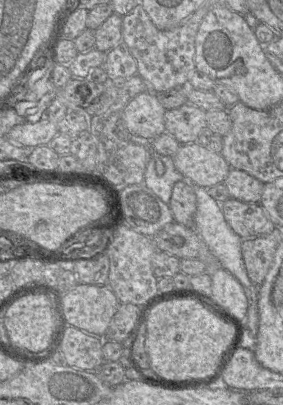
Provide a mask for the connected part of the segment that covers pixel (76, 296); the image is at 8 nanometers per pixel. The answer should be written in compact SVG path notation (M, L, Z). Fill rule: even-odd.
M77 284L64 294L59 294L62 318L66 324L103 338L120 302L108 285Z

